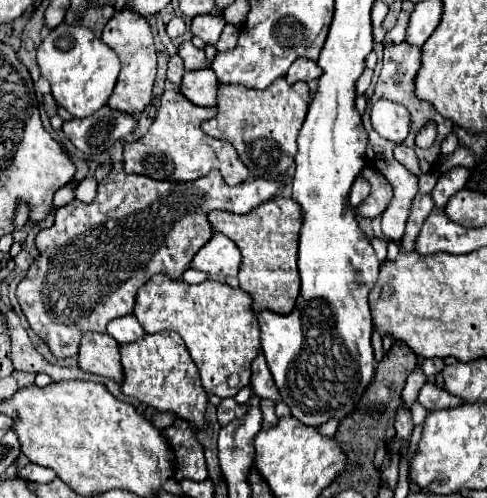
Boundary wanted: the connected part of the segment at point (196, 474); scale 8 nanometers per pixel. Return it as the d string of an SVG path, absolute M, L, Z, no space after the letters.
M177 418L167 430L165 438L175 452L173 468L175 468L175 480L195 480L203 482L207 480L207 466L203 458L203 448L195 438L195 428L187 422Z

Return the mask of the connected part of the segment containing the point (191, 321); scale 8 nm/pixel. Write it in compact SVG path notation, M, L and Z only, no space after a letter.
M159 274L139 288L133 314L147 334L173 330L185 340L207 394L233 398L249 384L251 364L261 350L261 336L257 314L251 308L251 296L241 288L231 288L227 282L219 280L189 286Z

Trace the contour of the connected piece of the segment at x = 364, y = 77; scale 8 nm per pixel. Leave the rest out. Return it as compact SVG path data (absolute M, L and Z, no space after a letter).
M366 68L356 82L356 95L357 97L366 93L369 88L374 71Z

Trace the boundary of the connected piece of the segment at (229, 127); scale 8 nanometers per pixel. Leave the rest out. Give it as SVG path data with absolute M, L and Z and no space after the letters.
M285 78L275 80L271 88L253 90L235 84L219 84L217 116L203 122L201 130L235 146L239 160L247 166L251 178L269 178L285 174L297 152L297 136L309 106L309 88L305 82L289 86Z

